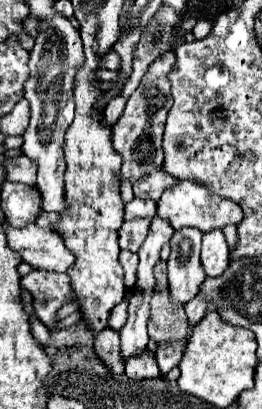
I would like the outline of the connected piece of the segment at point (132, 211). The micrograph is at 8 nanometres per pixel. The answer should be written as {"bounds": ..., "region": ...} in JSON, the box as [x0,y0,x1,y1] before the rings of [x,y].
{"bounds":[124,198,156,220],"region":[[[134,198],[134,200],[128,202],[126,208],[124,208],[124,220],[134,220],[134,218],[154,218],[154,216],[156,216],[156,202],[152,202],[152,200]]]}

